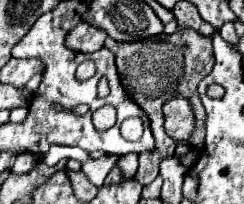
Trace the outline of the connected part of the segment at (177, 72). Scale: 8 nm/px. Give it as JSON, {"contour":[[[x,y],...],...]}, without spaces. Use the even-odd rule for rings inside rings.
{"contour":[[[184,27],[172,35],[160,33],[156,37],[148,37],[142,41],[134,41],[134,43],[120,43],[114,39],[106,39],[104,47],[108,47],[114,55],[116,55],[116,67],[118,67],[118,75],[120,81],[126,89],[126,93],[132,97],[132,101],[148,115],[150,119],[150,127],[156,139],[156,147],[152,153],[144,153],[140,155],[140,167],[134,175],[134,179],[142,185],[148,185],[156,179],[158,175],[158,163],[164,157],[172,157],[174,149],[178,145],[176,139],[172,139],[166,129],[164,129],[164,115],[162,115],[162,107],[168,99],[174,97],[186,97],[192,105],[194,111],[194,131],[190,137],[192,147],[202,147],[204,145],[204,107],[200,103],[198,97],[198,83],[212,71],[214,67],[214,53],[212,53],[212,39],[200,35],[198,31]]]}

